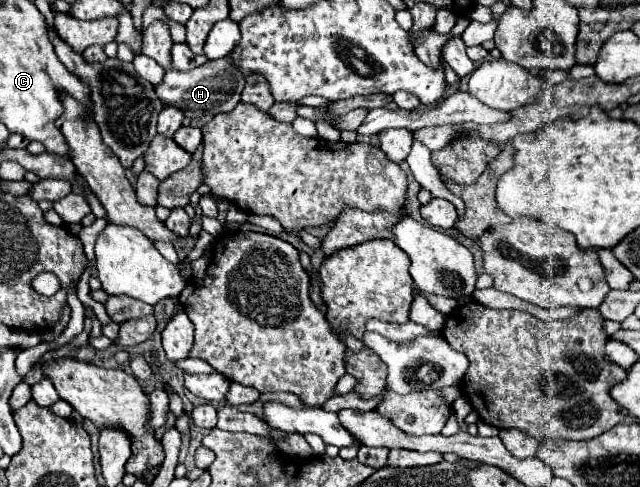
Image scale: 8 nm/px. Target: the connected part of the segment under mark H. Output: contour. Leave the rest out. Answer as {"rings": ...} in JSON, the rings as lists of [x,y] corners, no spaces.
{"rings":[[[228,58],[216,60],[216,62],[206,62],[204,66],[190,70],[190,72],[180,72],[180,70],[168,70],[164,74],[164,80],[154,86],[156,96],[164,106],[174,106],[184,112],[188,118],[196,116],[216,116],[220,112],[230,112],[234,106],[240,102],[240,94],[244,88],[244,74],[236,70]]]}

